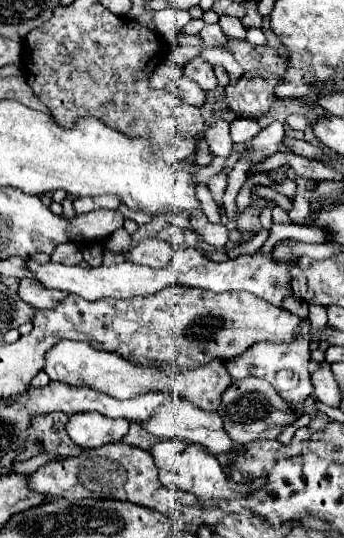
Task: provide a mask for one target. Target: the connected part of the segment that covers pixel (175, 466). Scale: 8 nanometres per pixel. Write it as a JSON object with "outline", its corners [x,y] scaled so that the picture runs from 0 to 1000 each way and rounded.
{"outline":[[[474,818],[445,825],[439,844],[451,851],[451,862],[462,870],[462,892],[497,907],[526,914],[561,914],[584,933],[619,933],[613,926],[666,926],[677,929],[677,911],[654,900],[654,877],[625,848],[590,836],[590,829],[573,829],[561,822],[538,818]]]}

